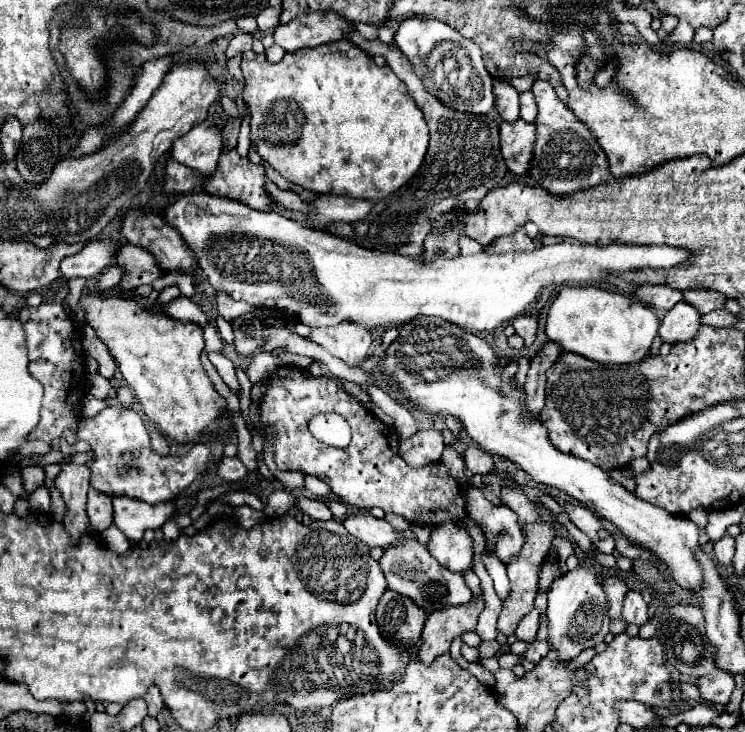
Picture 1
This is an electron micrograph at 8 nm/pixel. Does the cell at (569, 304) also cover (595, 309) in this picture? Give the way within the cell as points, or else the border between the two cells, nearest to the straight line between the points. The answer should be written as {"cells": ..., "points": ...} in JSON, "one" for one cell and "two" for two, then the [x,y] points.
{"cells":"one","points":[[582,307]]}

